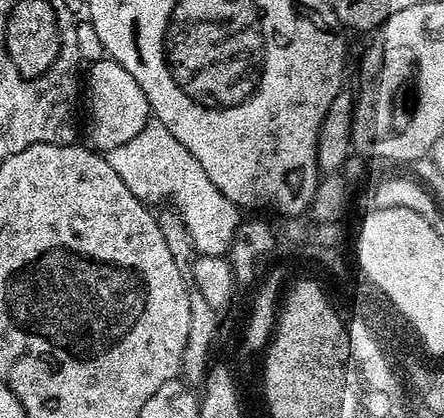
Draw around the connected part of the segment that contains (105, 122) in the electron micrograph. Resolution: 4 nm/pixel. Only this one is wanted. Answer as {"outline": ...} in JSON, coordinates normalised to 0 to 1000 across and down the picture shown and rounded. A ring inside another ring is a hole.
{"outline":[[[248,136],[207,148],[191,179],[187,256],[200,289],[198,354],[212,364],[250,366],[259,352],[291,340],[338,287],[340,263],[331,232],[295,175]]]}

